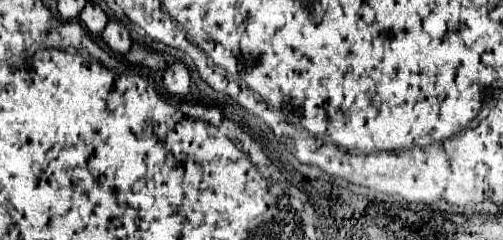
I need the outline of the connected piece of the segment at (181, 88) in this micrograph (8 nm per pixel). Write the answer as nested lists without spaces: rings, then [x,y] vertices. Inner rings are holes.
[[[176,60],[172,62],[166,70],[164,70],[164,86],[168,88],[170,94],[178,96],[178,98],[184,98],[188,94],[188,86],[190,86],[190,76],[188,76],[188,70],[186,66]]]

